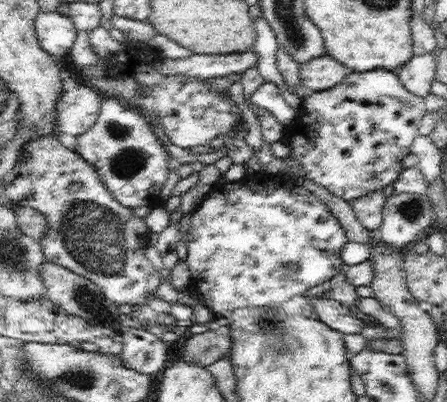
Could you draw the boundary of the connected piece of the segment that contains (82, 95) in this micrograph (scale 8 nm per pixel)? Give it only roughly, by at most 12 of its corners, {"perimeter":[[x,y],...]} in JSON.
{"perimeter":[[80,82],[65,91],[57,133],[80,138],[99,123],[104,96]]}

